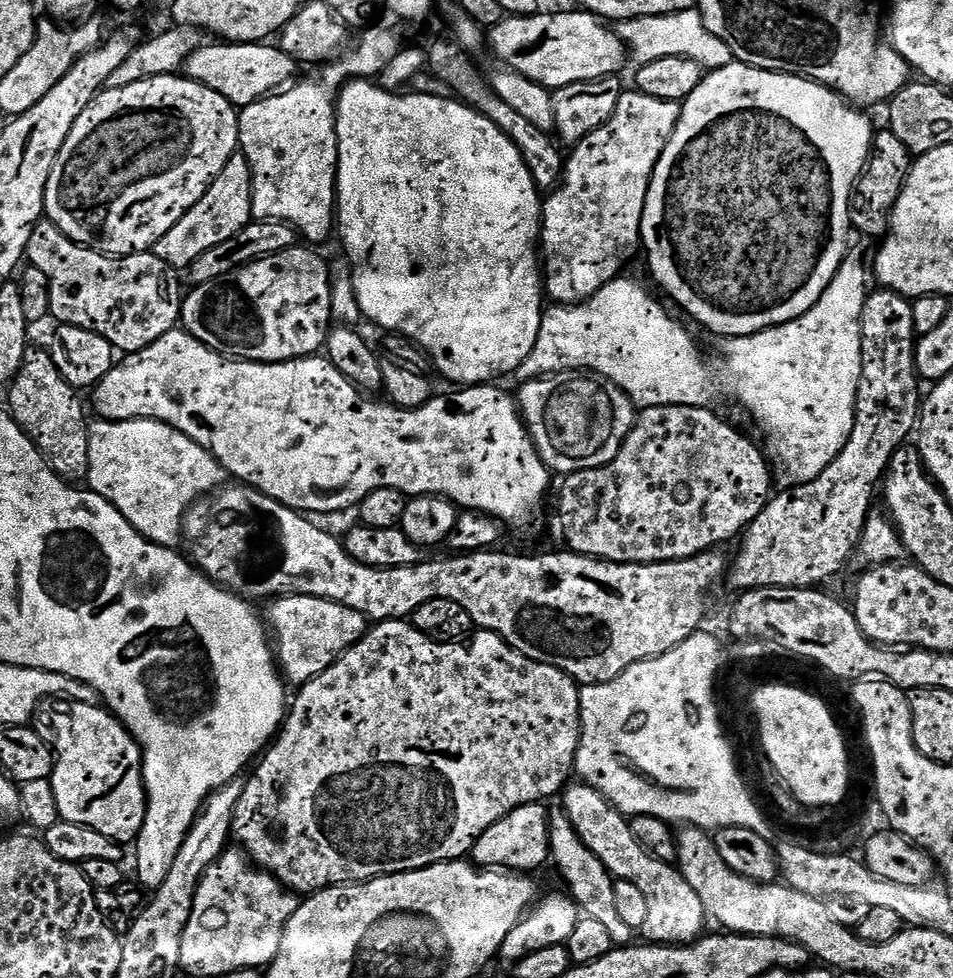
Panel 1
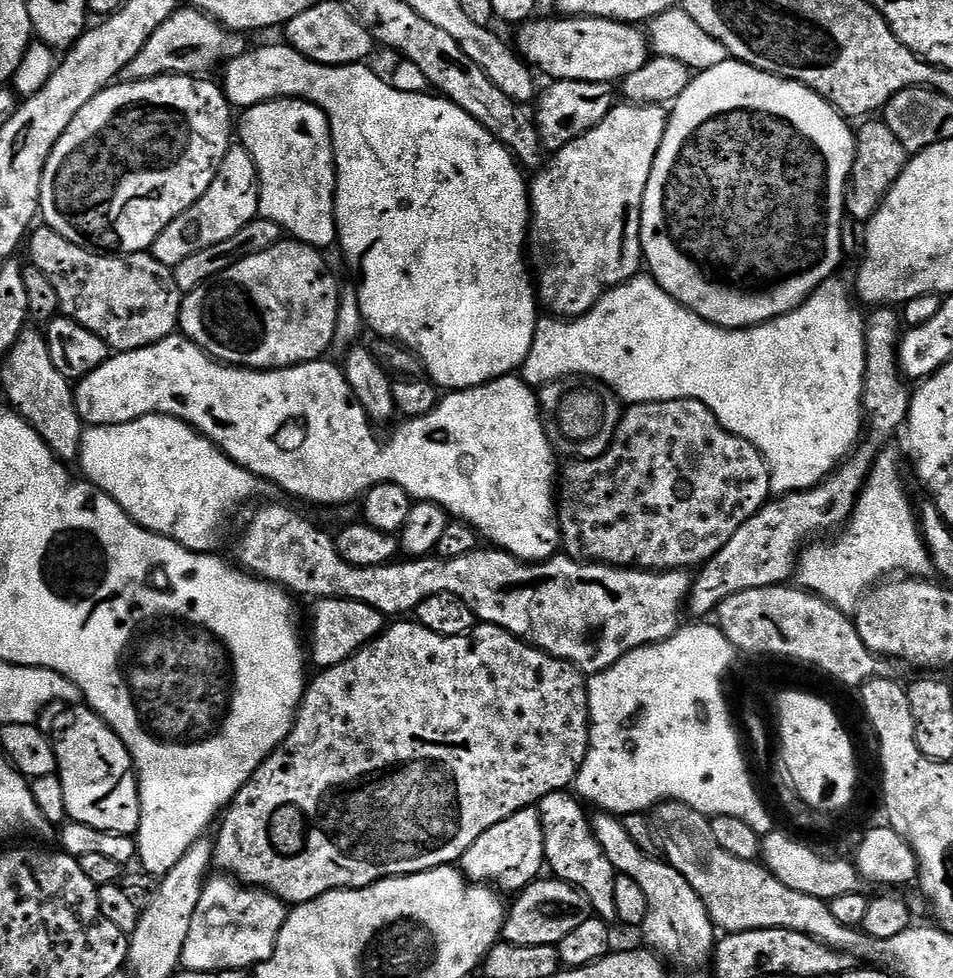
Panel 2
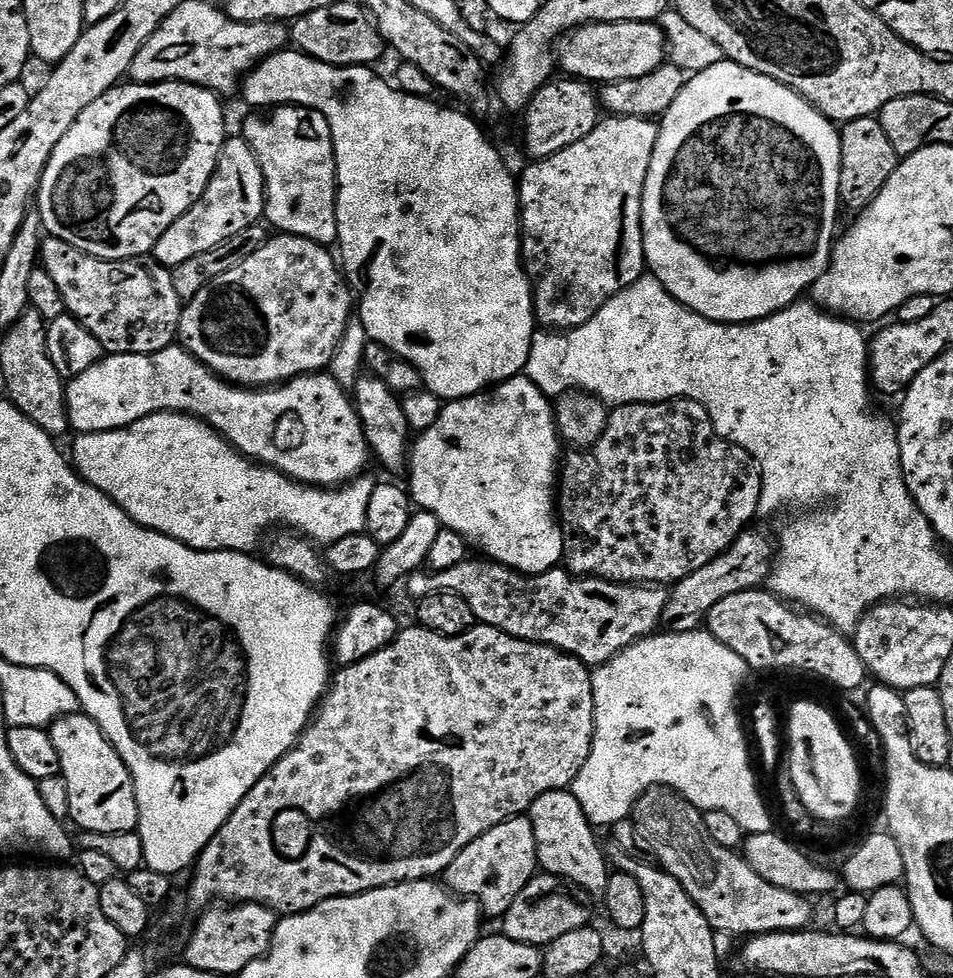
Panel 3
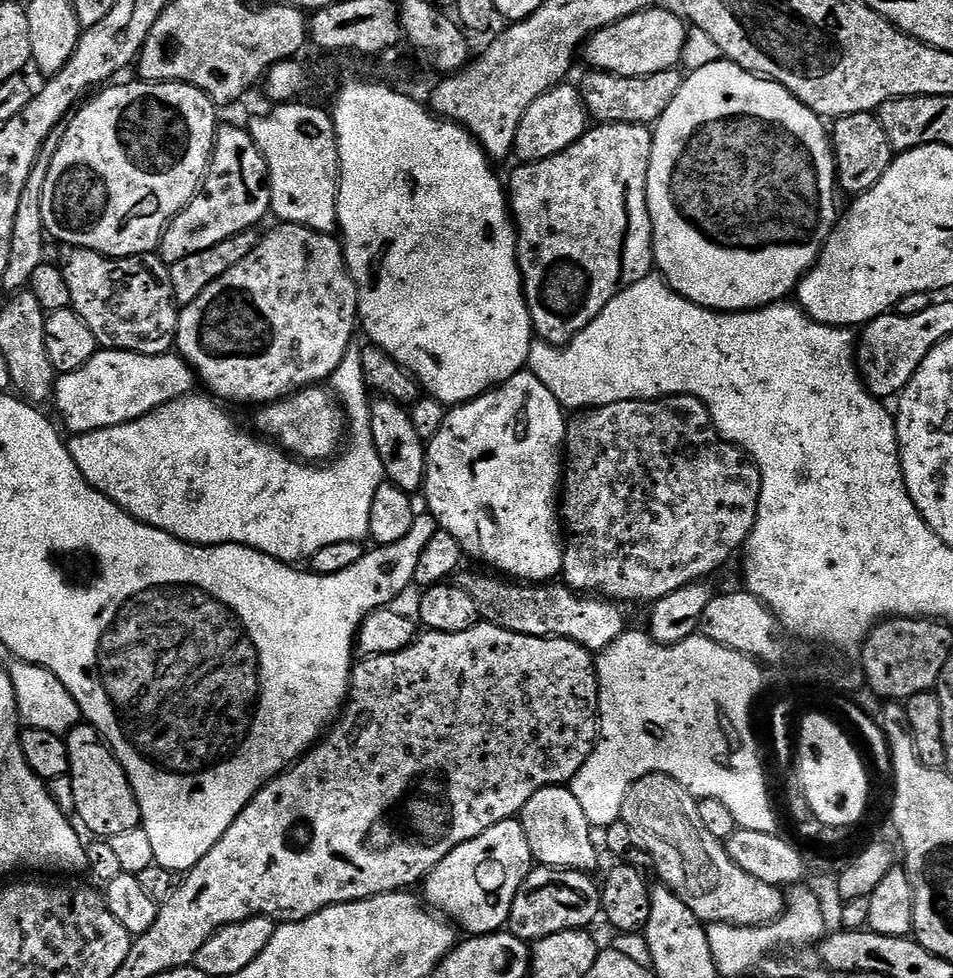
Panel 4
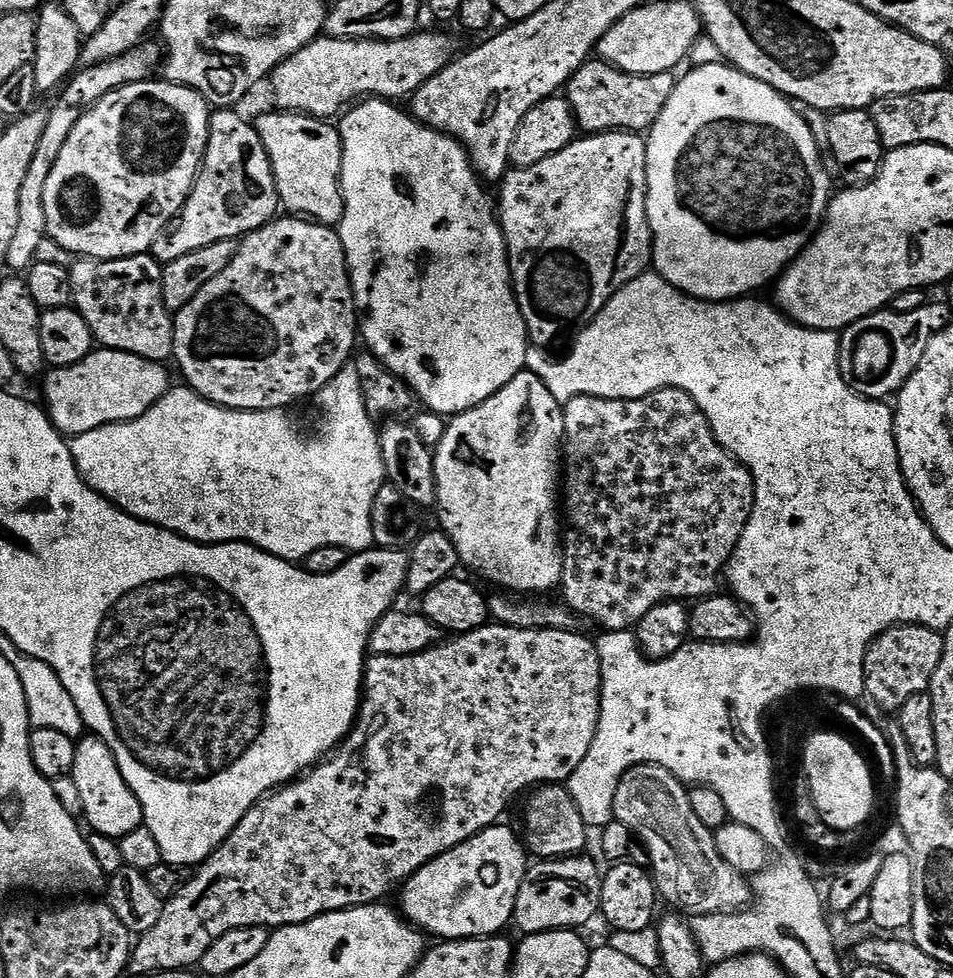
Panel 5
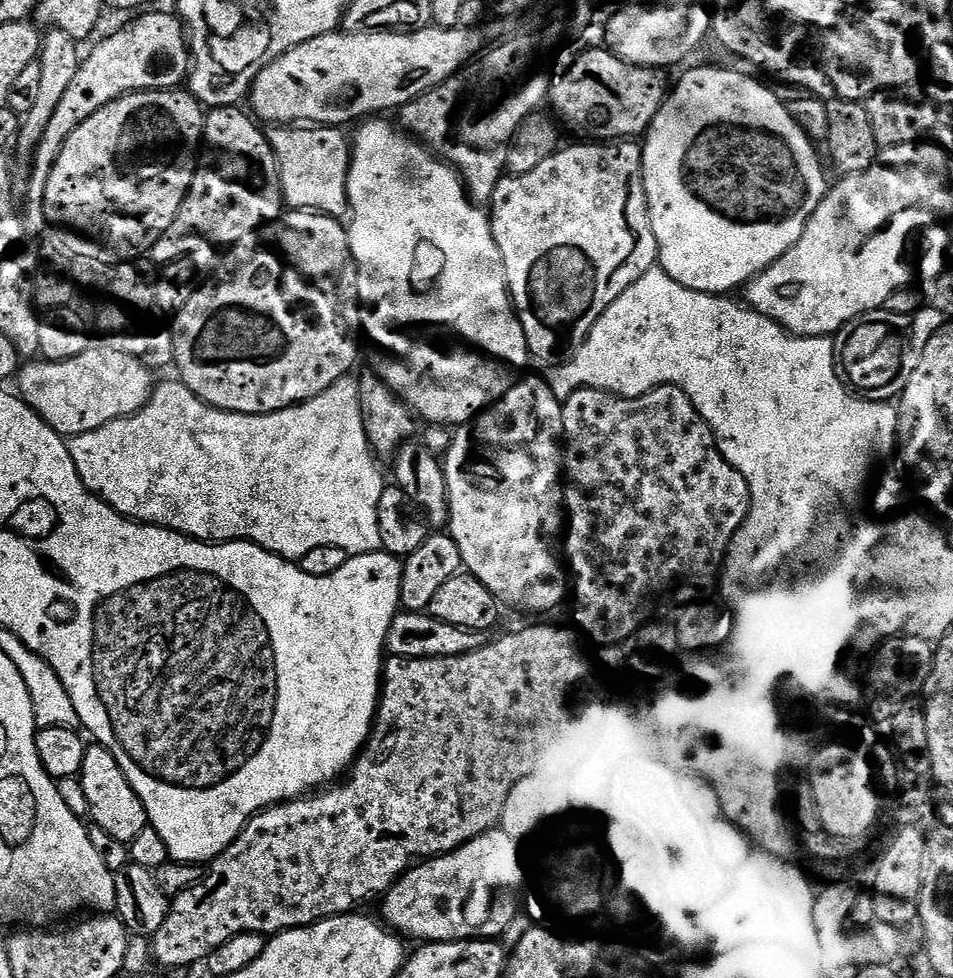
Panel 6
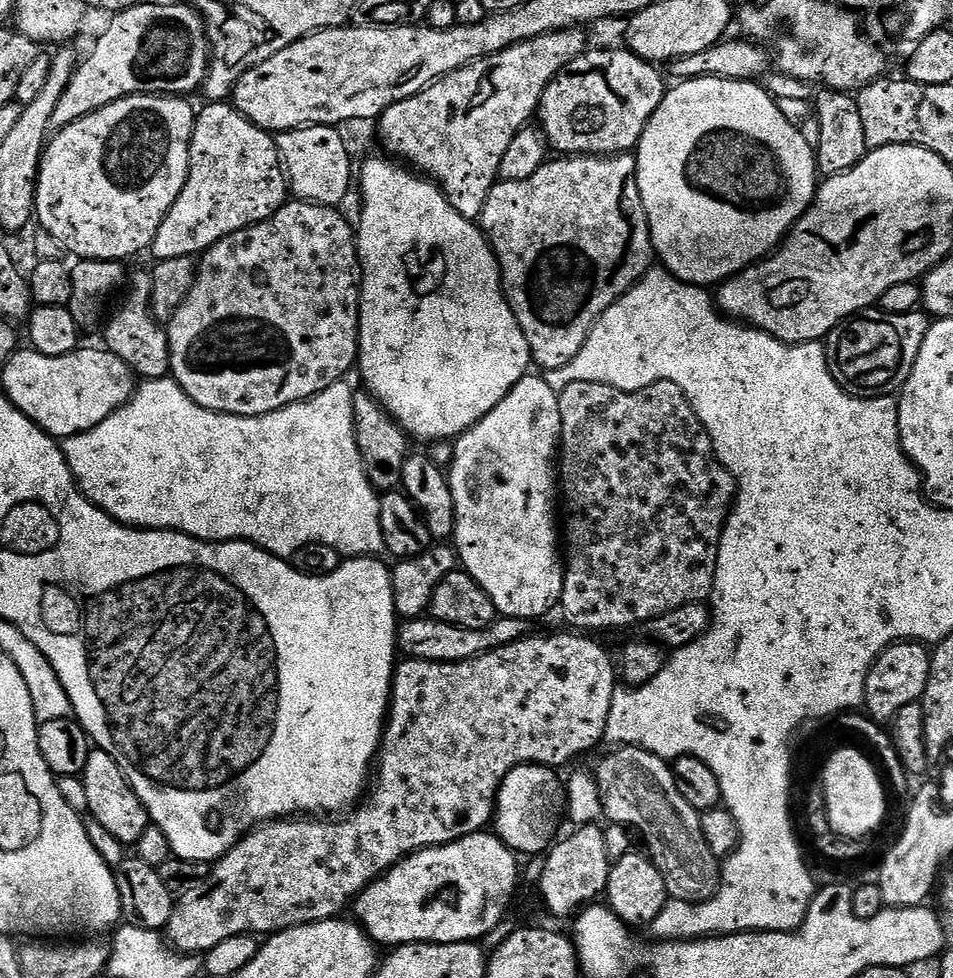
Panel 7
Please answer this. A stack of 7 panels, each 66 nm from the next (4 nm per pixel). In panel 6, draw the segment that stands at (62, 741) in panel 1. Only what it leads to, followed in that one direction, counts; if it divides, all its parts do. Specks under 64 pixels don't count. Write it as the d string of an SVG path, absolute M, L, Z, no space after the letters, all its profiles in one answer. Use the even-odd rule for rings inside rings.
M98 743L85 747L84 761L78 779L82 790L86 790L88 816L91 823L102 826L102 830L106 830L110 838L128 846L134 838L138 838L138 834L142 834L144 828L149 827L146 810L138 794L132 789L126 774L122 774L122 766L118 766L110 749Z

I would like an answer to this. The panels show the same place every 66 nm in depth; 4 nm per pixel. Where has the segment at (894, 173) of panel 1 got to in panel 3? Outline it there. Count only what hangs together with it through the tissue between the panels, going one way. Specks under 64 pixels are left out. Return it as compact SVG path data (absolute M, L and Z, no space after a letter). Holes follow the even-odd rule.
M876 116L854 118L839 129L840 149L840 202L852 214L859 214L874 202L874 198L890 182L890 174L900 164L901 157L897 156L890 138L886 138L886 130L882 130Z

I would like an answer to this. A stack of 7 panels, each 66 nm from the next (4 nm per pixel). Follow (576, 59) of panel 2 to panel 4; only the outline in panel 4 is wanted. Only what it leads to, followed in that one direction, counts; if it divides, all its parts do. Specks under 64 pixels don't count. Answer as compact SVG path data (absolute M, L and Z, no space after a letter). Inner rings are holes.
M663 6L630 14L630 18L622 18L588 37L582 60L589 64L589 69L612 72L615 76L649 76L675 69L684 59L684 44L690 31L689 25L677 16Z

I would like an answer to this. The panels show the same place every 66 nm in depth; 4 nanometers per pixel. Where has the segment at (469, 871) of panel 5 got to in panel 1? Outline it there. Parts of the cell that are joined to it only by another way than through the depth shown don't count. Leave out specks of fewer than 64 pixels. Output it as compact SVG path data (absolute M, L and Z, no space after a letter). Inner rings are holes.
M543 803L527 804L494 822L486 834L478 838L472 848L471 859L485 870L511 870L517 874L535 873L535 868L540 868L550 860L548 850L548 817L549 809L544 809Z

